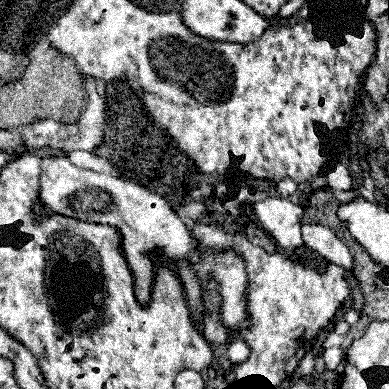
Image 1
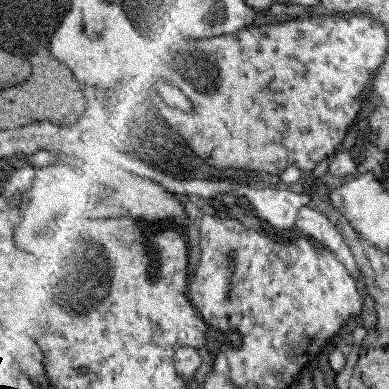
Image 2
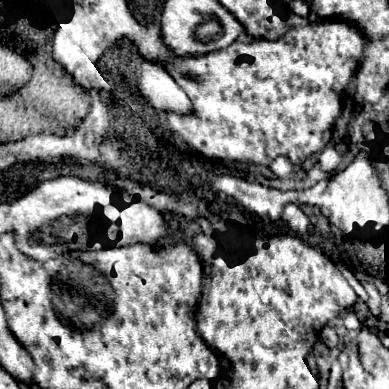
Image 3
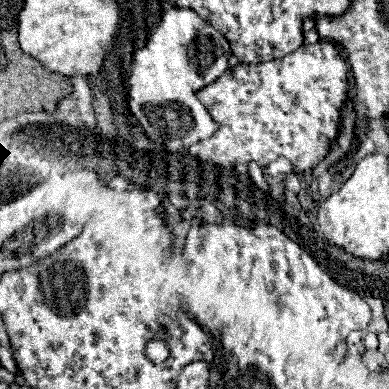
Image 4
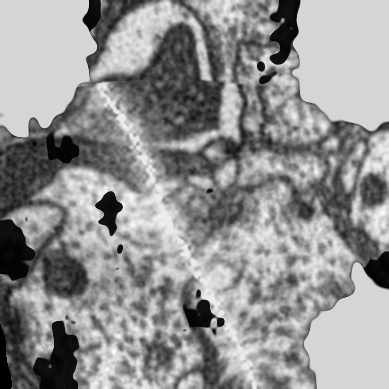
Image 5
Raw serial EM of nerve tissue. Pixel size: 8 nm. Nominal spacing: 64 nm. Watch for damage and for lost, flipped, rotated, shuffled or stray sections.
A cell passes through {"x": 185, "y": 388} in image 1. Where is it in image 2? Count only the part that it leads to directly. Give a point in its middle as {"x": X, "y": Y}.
{"x": 187, "y": 361}

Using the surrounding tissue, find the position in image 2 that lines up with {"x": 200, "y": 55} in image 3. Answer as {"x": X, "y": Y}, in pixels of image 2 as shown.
{"x": 205, "y": 48}

